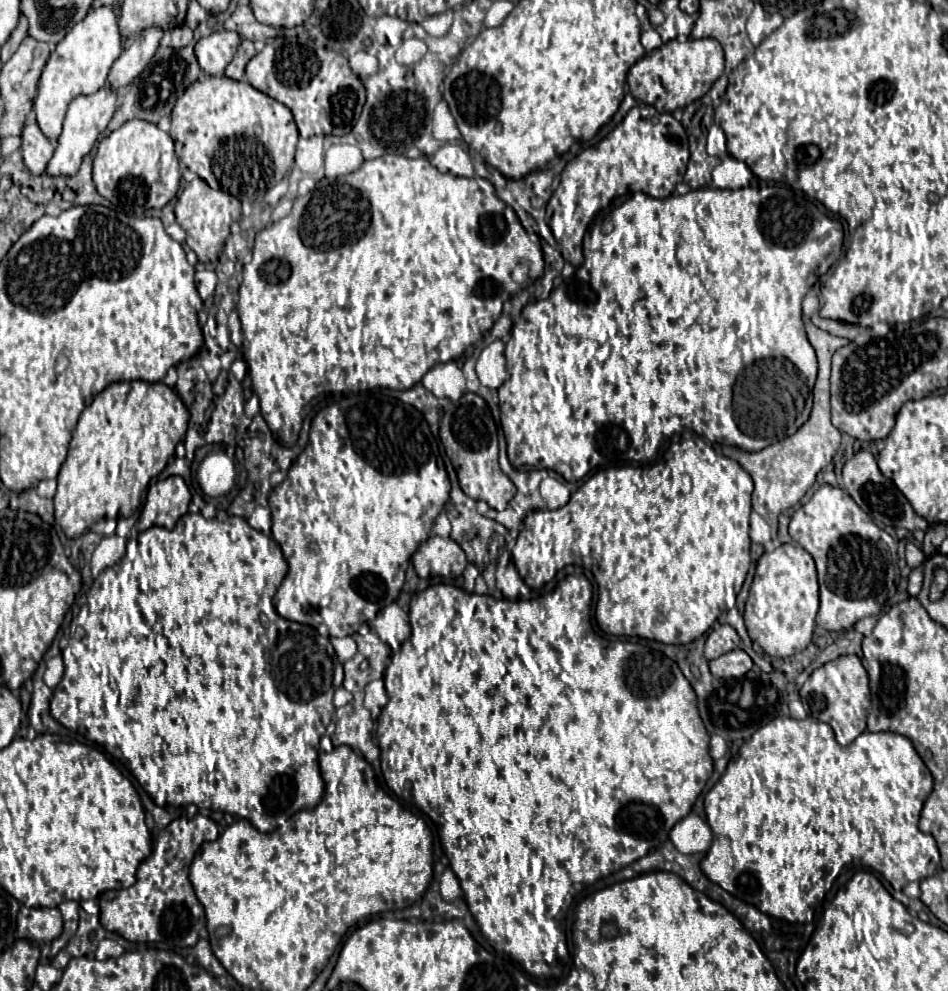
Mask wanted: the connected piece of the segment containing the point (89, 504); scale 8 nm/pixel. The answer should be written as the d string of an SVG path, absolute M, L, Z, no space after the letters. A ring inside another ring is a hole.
M119 381L111 383L103 389L91 405L87 405L79 417L79 423L73 431L73 439L69 445L69 455L57 477L57 493L55 493L55 519L63 527L67 537L79 537L85 533L95 521L105 518L117 519L130 517L141 503L141 495L148 488L153 477L157 477L171 455L175 455L175 447L185 439L189 423L189 411L175 389L165 383L149 383L149 381Z

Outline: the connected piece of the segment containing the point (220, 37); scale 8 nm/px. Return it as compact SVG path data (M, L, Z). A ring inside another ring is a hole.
M225 29L199 39L195 45L195 55L199 59L201 69L207 75L223 75L239 43L241 43L241 37L235 31L225 31Z

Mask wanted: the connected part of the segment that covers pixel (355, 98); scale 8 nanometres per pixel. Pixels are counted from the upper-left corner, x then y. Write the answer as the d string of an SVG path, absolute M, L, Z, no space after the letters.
M285 35L275 37L273 43L265 45L265 49L247 63L245 81L251 83L261 93L265 93L265 95L277 99L279 103L283 103L285 107L289 107L295 117L301 137L329 135L329 133L337 135L337 137L347 135L353 129L353 125L357 123L361 109L365 105L365 99L367 99L367 89L365 89L363 81L351 71L345 55L327 51L327 49L317 49L315 45L303 45L297 41L297 37L285 37Z

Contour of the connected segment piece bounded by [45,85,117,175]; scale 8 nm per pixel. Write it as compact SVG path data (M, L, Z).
M105 85L103 89L99 89L93 95L79 95L79 97L75 97L71 101L67 117L63 121L63 133L59 135L55 155L49 161L45 171L49 175L75 175L79 171L81 159L93 149L97 137L105 131L105 127L113 119L115 111L117 111L117 91L111 85Z

